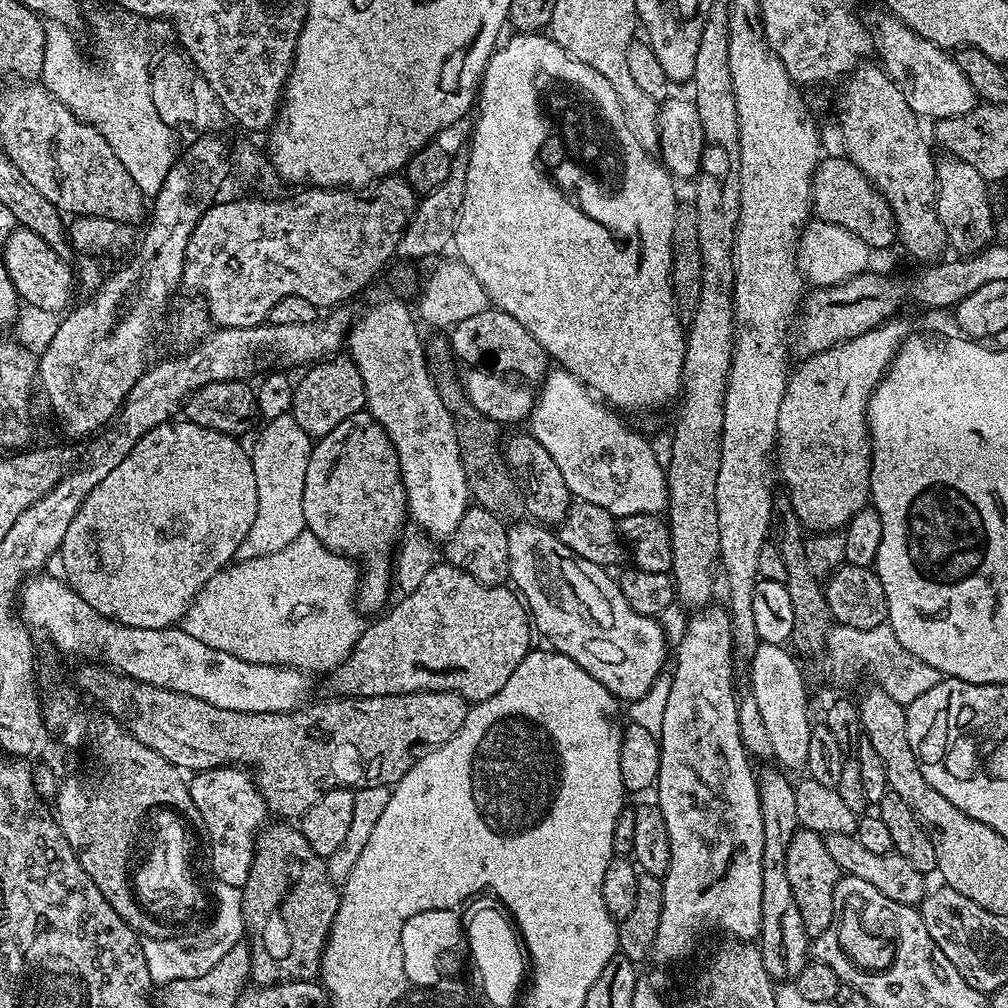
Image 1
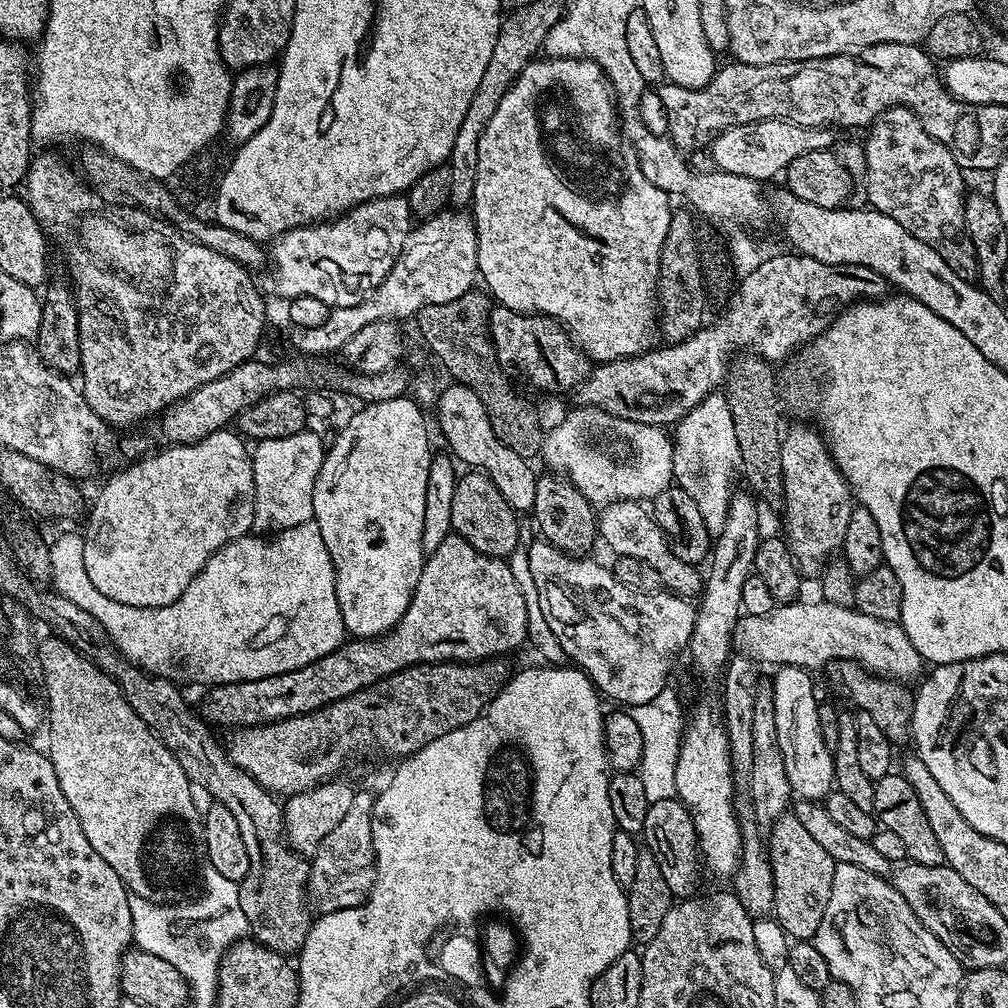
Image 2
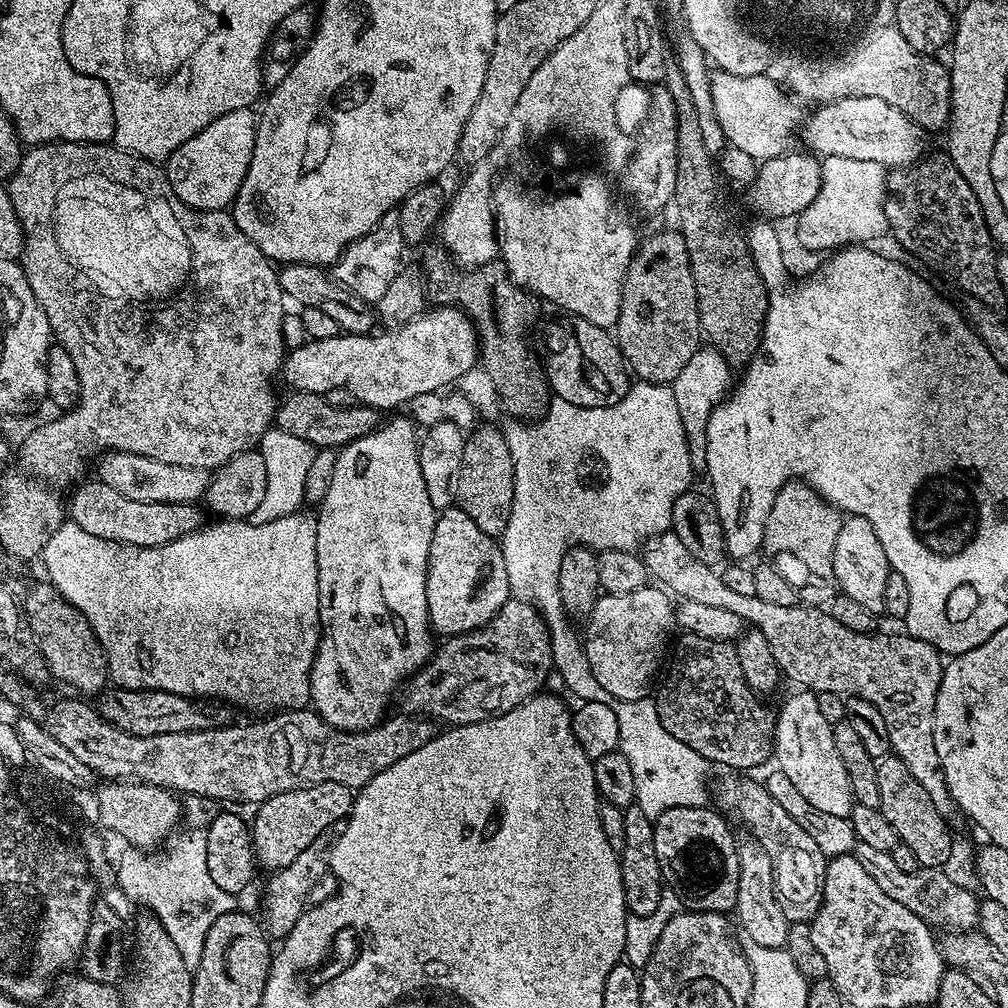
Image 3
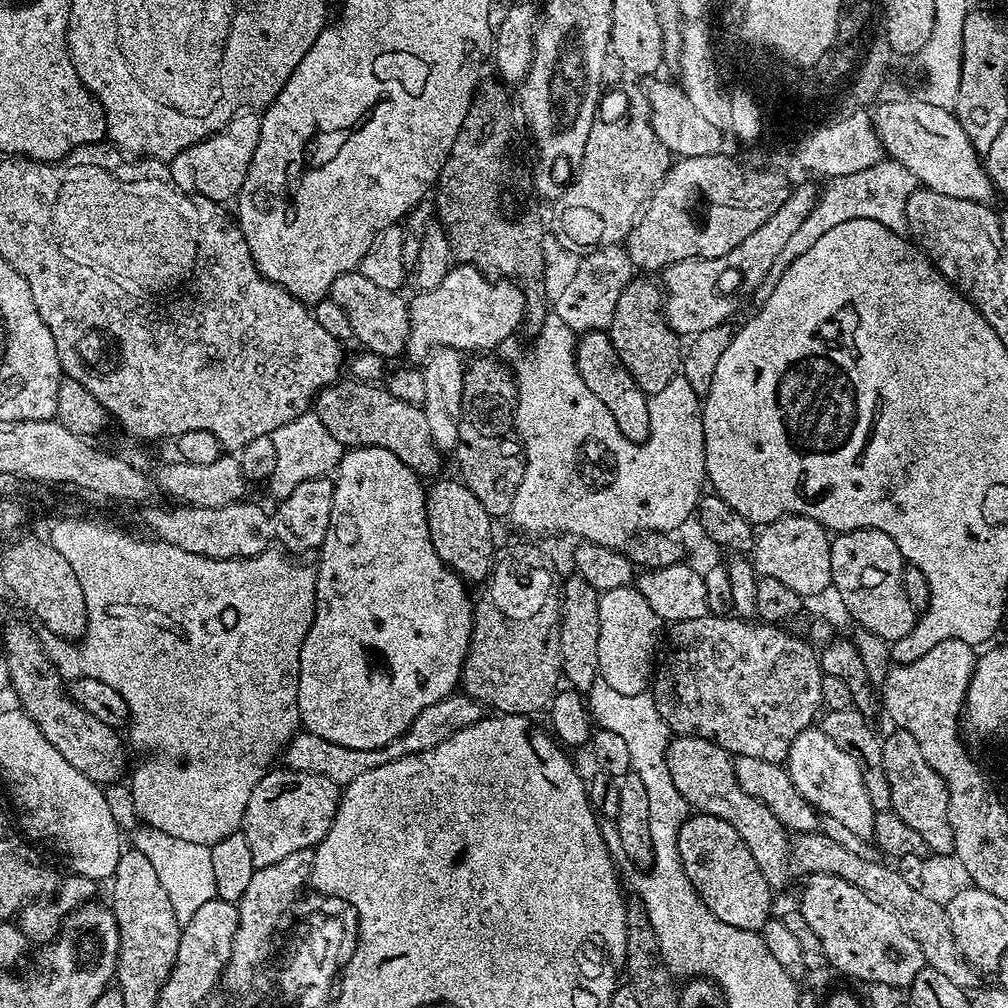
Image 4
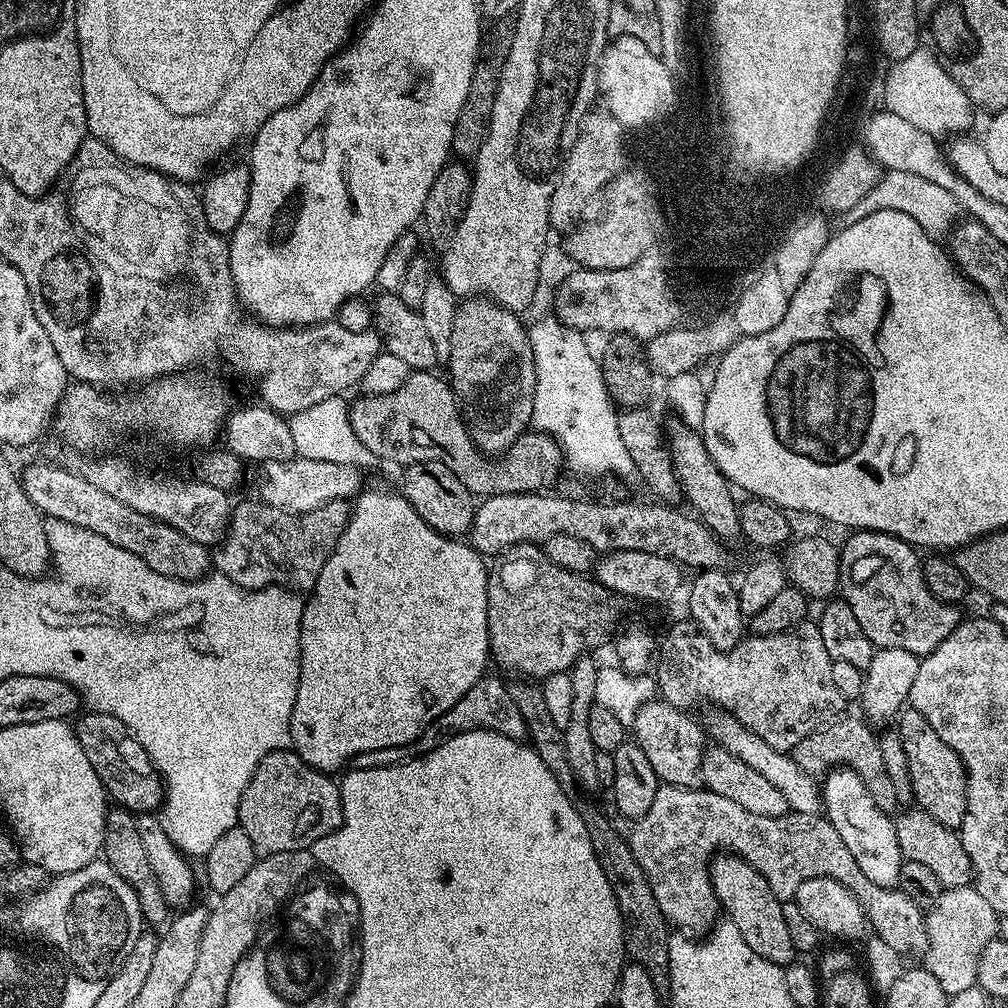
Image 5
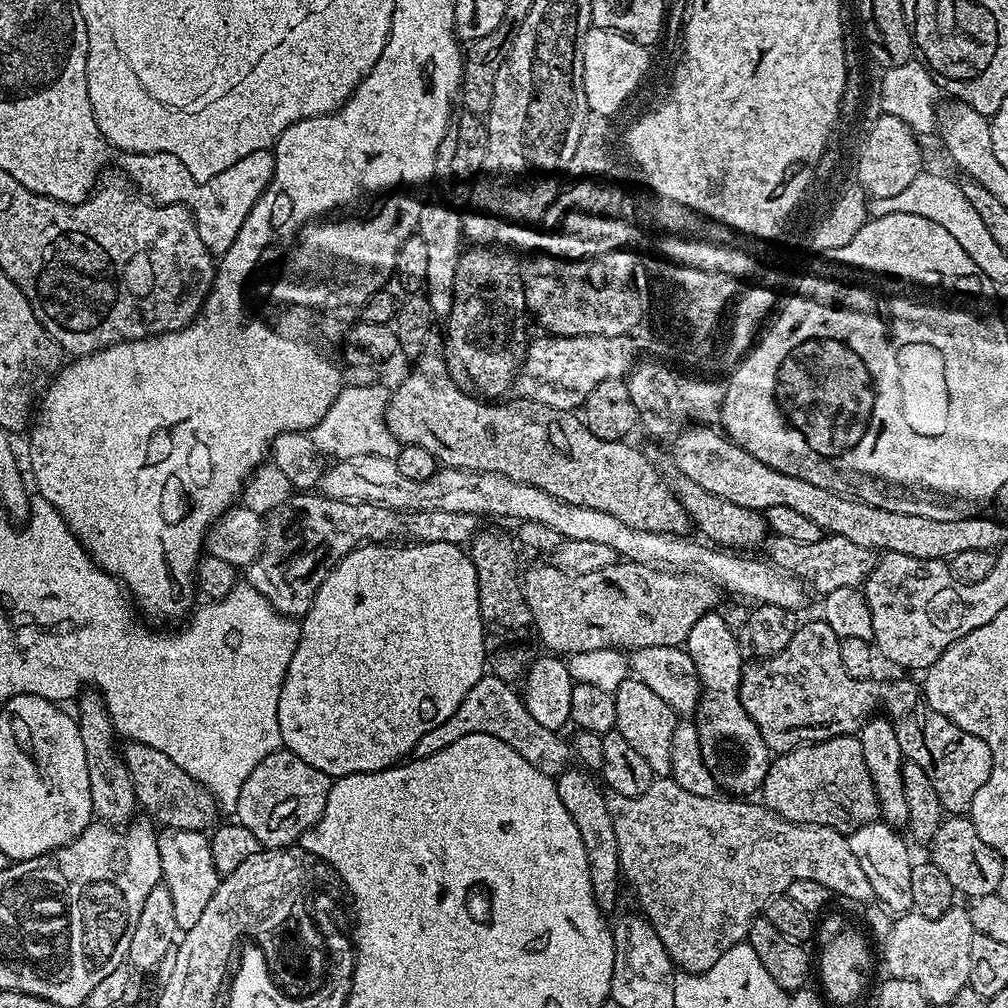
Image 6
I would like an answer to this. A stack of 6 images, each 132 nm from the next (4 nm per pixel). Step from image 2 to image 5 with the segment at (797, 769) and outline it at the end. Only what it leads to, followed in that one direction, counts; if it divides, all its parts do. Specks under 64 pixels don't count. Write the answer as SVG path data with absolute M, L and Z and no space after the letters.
M837 766L827 773L822 780L823 811L826 819L838 830L842 842L846 842L854 862L878 886L895 888L900 883L900 871L905 859L899 849L898 836L895 833L894 820L870 798L862 778L852 768Z

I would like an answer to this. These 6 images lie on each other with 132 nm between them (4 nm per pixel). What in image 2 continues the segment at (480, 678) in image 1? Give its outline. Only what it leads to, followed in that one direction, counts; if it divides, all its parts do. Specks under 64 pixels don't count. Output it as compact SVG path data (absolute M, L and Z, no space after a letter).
M455 534L445 538L437 549L427 553L424 569L418 578L418 586L412 591L412 601L406 610L404 617L392 627L391 632L386 632L382 636L374 636L371 638L348 638L339 648L335 648L330 654L326 654L322 658L318 658L318 662L314 662L310 666L302 666L298 670L292 670L286 674L274 674L270 678L258 678L257 680L247 680L246 682L234 682L233 684L218 684L207 689L208 692L201 702L198 712L203 719L207 720L209 725L215 726L217 729L228 728L227 730L237 728L253 728L256 724L273 724L279 720L286 718L294 718L300 716L304 712L313 712L319 708L324 708L327 704L338 702L342 698L352 696L355 692L360 692L364 688L376 684L382 678L386 678L395 672L401 672L404 668L412 668L416 664L443 664L445 662L479 662L481 660L490 660L493 658L503 657L503 652L512 652L520 643L524 644L528 639L527 628L527 610L526 598L523 597L522 590L519 589L515 581L514 574L511 573L511 566L507 559L498 556L487 556L482 554L474 546L470 546L470 542L466 542L463 536Z

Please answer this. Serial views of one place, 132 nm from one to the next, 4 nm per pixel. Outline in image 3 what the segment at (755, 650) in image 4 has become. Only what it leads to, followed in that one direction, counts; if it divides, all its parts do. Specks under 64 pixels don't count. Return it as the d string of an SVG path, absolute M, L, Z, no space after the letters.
M681 635L676 644L676 653L672 656L672 665L664 676L664 685L654 699L658 718L678 742L686 742L706 762L725 764L728 770L752 770L759 764L771 761L774 756L777 713L763 704L761 697L753 692L744 680L738 662L738 654L731 643L710 638Z

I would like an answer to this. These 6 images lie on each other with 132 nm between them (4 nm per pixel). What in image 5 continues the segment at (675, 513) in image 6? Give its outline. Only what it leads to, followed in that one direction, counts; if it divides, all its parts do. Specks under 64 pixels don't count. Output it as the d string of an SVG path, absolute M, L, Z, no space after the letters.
M416 370L411 373L405 380L405 384L400 388L394 390L393 393L378 394L377 396L361 395L360 400L352 400L348 417L350 418L350 426L354 430L356 435L356 441L362 446L366 446L366 450L373 457L377 456L380 460L389 460L392 464L400 464L399 466L407 466L410 464L417 464L418 462L442 462L442 466L447 466L449 470L454 470L454 474L458 474L458 482L462 482L462 486L466 486L466 490L472 492L473 497L487 498L490 496L501 496L502 494L510 494L511 492L543 492L551 489L551 484L555 482L560 476L560 470L562 472L562 455L560 445L556 443L547 433L537 430L529 430L524 435L519 436L514 441L508 451L503 453L499 458L493 458L483 452L480 447L470 438L470 434L466 430L464 425L464 418L460 415L460 405L456 402L456 396L452 393L452 384L449 383L443 375L435 376L432 370Z

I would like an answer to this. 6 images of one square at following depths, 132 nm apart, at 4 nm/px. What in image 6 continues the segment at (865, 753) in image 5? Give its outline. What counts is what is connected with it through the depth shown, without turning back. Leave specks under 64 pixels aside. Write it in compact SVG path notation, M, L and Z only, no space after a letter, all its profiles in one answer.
M859 735L835 736L829 740L818 740L815 744L799 744L794 750L781 752L768 767L764 783L758 789L765 808L774 814L786 818L795 824L821 824L837 828L845 834L871 824L880 816L880 803L874 790L874 782L870 778L870 770L866 770L866 758L862 758L862 746Z

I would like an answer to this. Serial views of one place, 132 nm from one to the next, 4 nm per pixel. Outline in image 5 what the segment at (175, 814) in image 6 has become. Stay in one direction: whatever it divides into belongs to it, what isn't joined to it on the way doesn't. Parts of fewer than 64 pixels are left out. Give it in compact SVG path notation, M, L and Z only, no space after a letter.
M101 712L85 714L87 715L81 715L75 723L76 737L79 738L90 766L98 774L105 793L119 807L126 808L133 814L155 813L164 803L164 781L146 750L142 750L140 743L128 734L128 728L118 722L118 718Z

